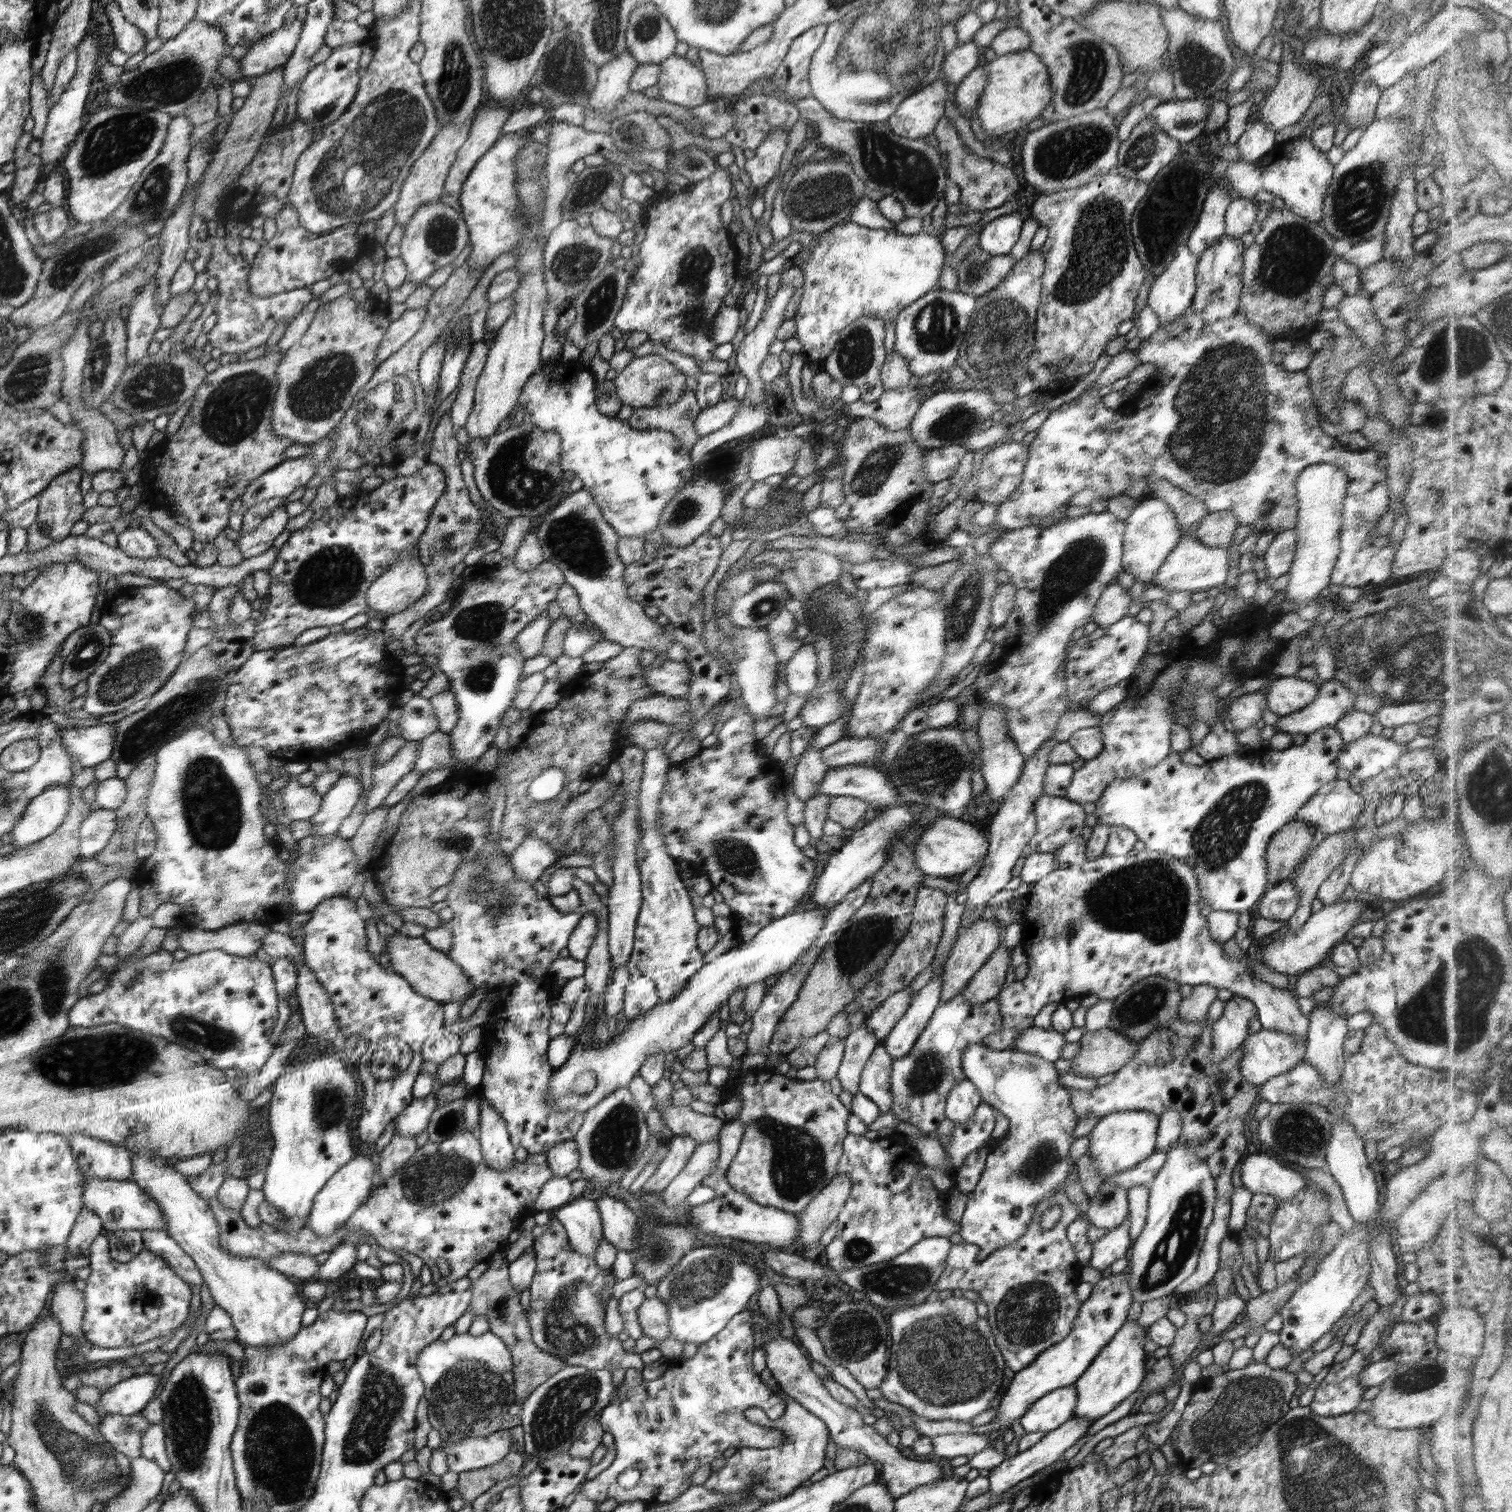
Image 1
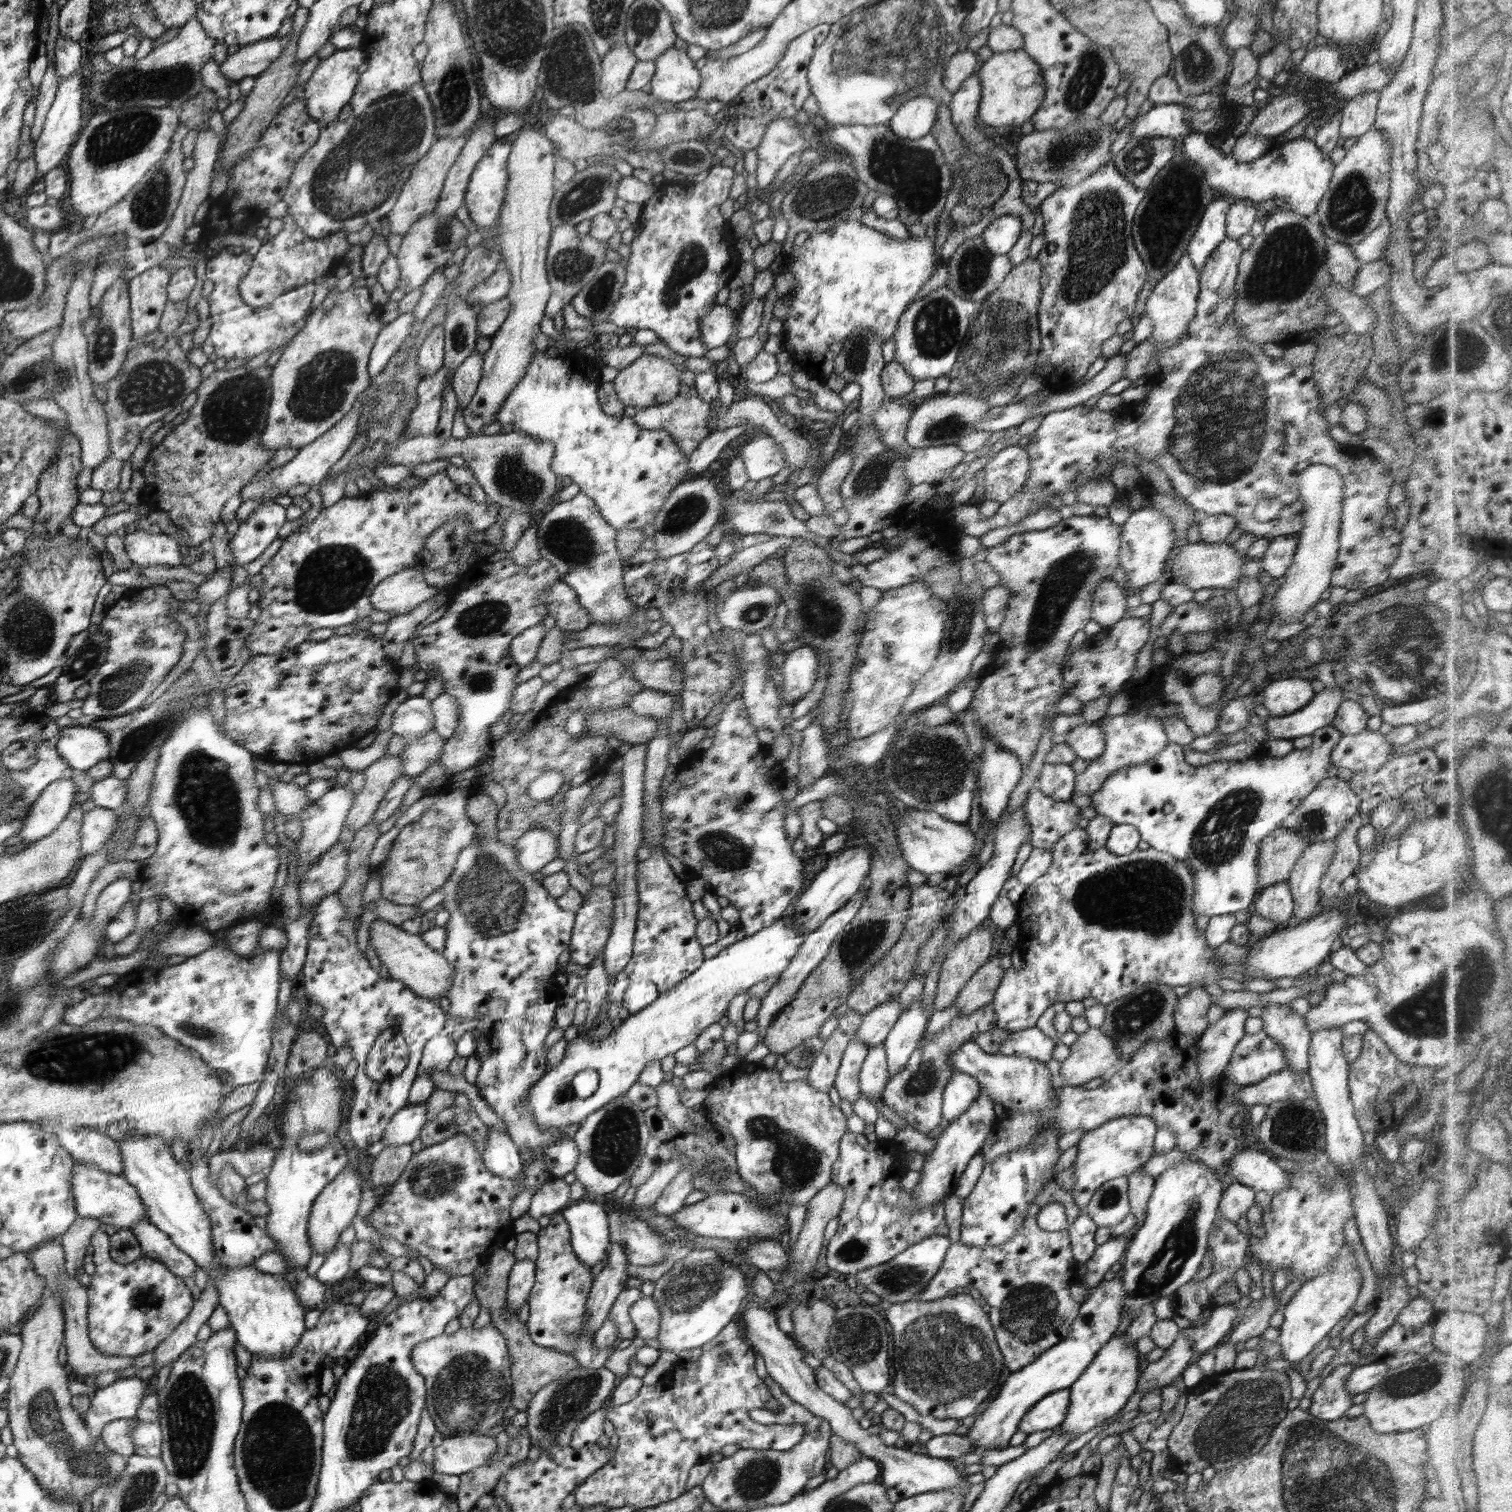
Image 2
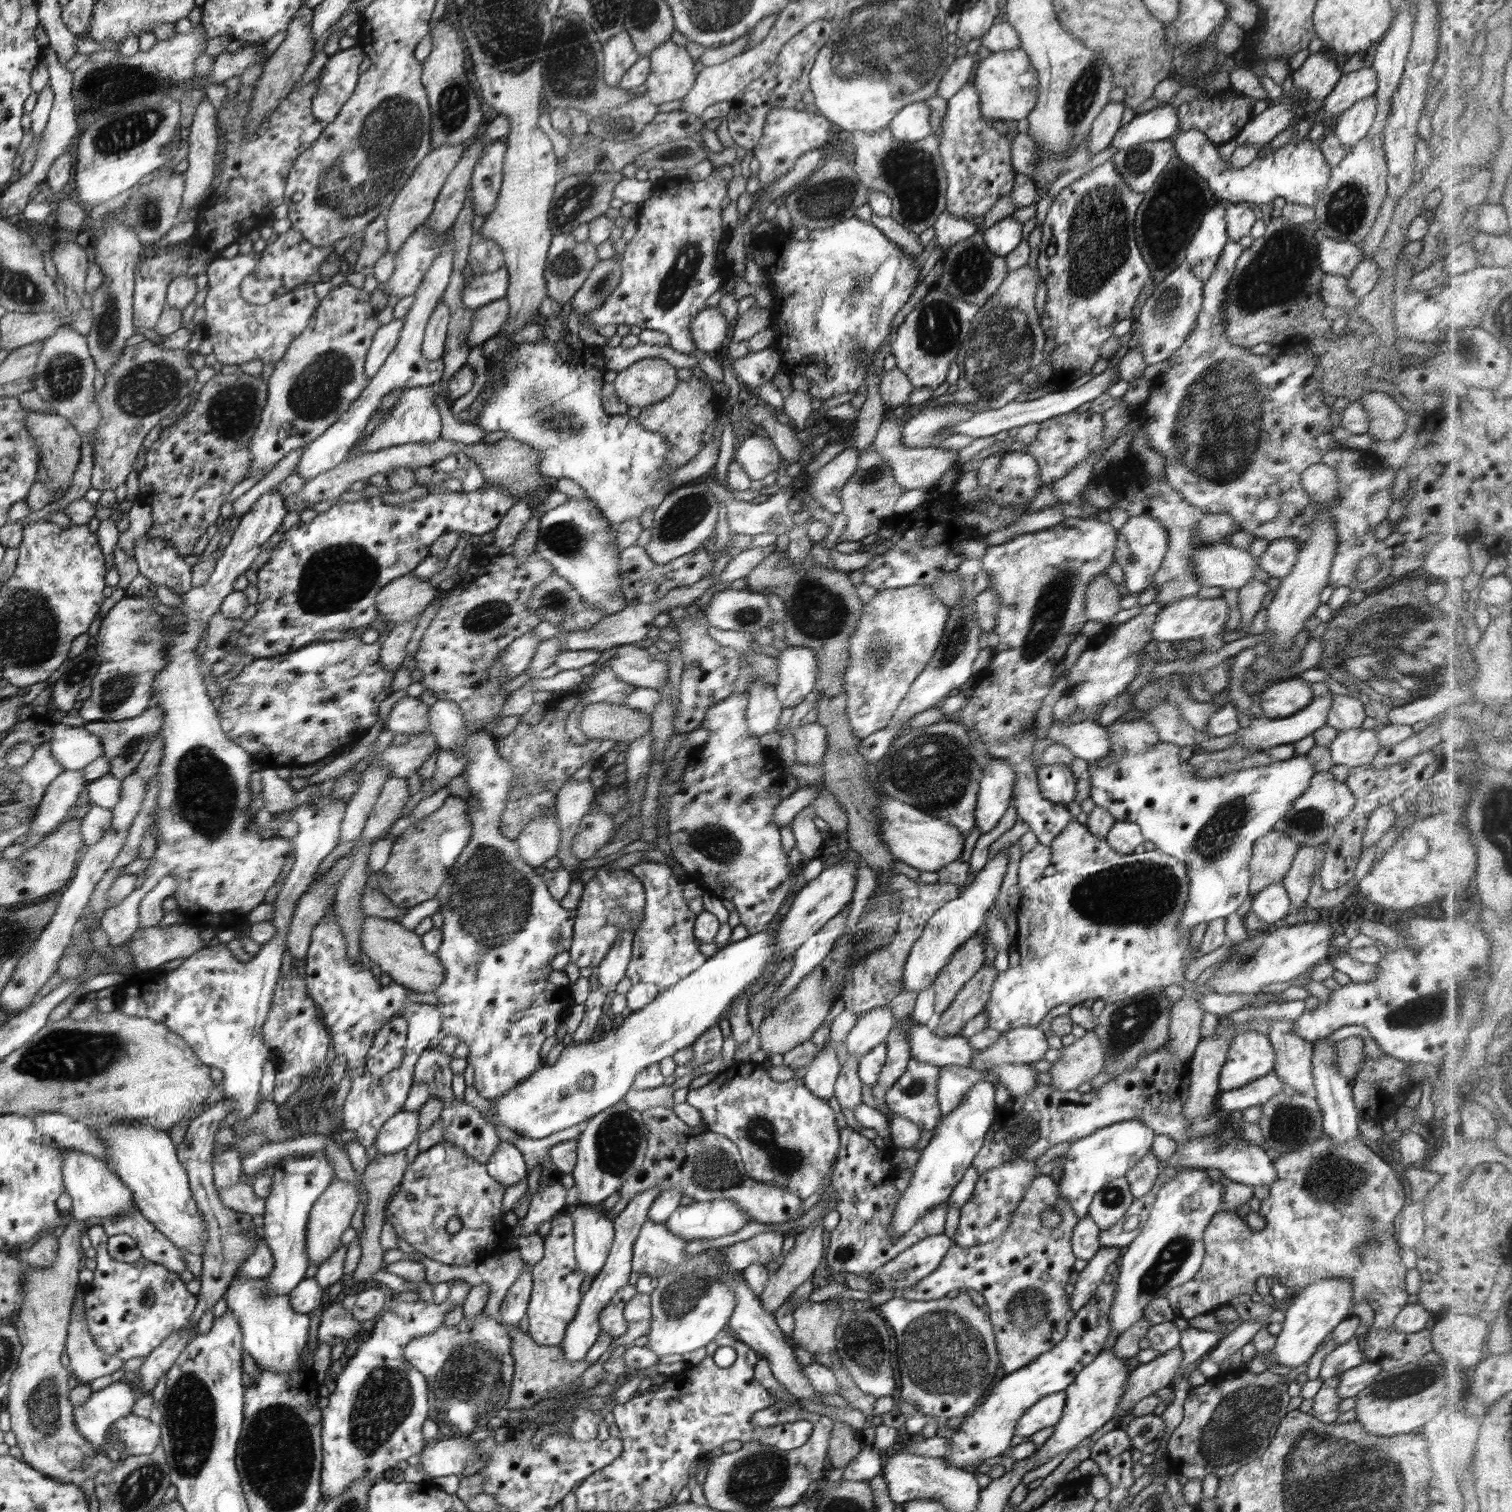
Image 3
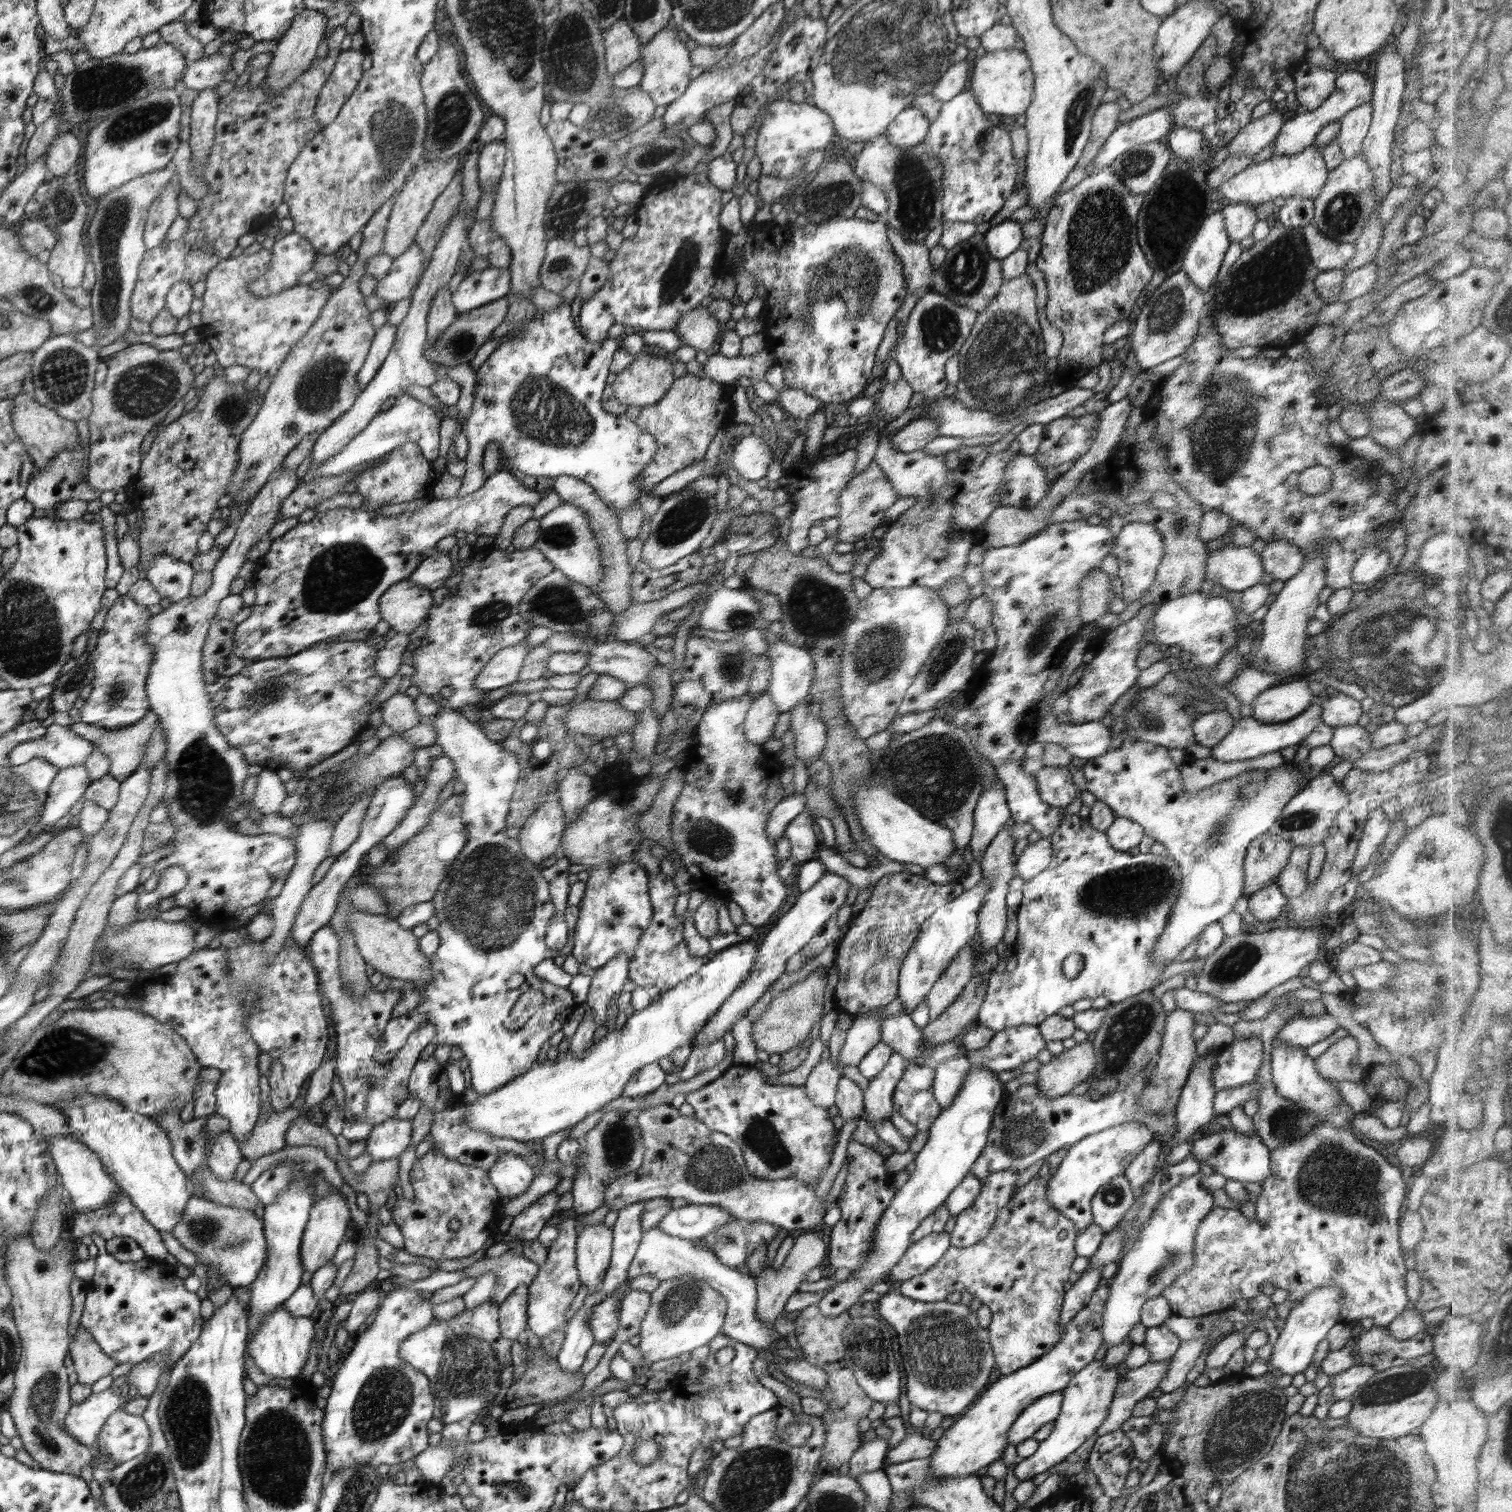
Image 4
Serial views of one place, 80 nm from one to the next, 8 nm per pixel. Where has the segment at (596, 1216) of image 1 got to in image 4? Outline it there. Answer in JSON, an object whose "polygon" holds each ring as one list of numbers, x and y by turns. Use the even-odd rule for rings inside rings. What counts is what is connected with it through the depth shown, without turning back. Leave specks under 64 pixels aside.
{"polygon":[[604,1223,585,1225,579,1232,576,1246,579,1276,588,1288,588,1295,601,1287,613,1249,613,1229]]}

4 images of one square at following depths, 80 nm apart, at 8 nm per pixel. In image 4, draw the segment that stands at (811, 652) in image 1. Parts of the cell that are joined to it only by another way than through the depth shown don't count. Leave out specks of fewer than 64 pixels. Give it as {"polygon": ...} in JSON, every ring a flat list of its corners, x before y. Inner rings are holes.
{"polygon":[[784,640,768,644,769,649,764,655,772,661,772,667,770,684,765,693,770,696,780,714,792,710,799,702,810,696,812,679,814,679,814,661,809,650,788,644]]}

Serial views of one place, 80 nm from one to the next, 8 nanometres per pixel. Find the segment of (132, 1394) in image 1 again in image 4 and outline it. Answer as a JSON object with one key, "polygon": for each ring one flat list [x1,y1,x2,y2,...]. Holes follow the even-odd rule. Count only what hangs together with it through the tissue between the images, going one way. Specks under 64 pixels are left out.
{"polygon":[[120,1388,98,1389,97,1393,91,1393,84,1402,74,1402,67,1411,67,1431,82,1444,94,1447,107,1419,120,1408,124,1409,128,1399,130,1398,126,1398]]}

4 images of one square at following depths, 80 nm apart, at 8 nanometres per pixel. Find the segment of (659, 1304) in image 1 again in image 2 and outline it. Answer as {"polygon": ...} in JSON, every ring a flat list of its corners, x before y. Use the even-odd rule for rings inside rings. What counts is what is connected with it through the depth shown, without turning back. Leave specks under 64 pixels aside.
{"polygon":[[642,1296,629,1310,635,1326,635,1338,657,1338,661,1314,652,1297]]}

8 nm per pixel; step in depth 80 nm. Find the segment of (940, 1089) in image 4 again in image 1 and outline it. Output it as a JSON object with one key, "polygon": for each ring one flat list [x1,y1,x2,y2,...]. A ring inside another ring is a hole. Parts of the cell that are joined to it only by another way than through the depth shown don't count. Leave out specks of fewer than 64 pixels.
{"polygon":[[964,1079,952,1087,952,1091,946,1097,945,1116,954,1122,960,1124,967,1122,980,1107,981,1095,972,1082]]}

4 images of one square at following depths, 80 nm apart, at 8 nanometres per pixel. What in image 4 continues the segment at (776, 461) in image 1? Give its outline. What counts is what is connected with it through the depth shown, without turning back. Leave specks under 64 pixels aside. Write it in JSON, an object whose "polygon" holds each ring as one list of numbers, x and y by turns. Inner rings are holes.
{"polygon":[[751,433,738,436,730,452,729,463,746,480,763,483,775,455,759,436]]}

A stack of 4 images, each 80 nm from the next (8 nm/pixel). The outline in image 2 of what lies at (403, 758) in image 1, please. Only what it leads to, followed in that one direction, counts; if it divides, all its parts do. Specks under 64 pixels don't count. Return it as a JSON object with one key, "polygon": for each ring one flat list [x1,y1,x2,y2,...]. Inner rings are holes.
{"polygon":[[384,756,362,771,365,778,365,785,362,788,362,791,355,795,355,803,349,810,346,823,344,824,346,830,351,830,353,833,356,833,360,832,364,826,370,824,372,819,374,819,376,810,378,810,380,801,384,798,387,790,394,784,394,781,397,778,400,778,403,775,403,764,401,762,403,762,402,757]]}

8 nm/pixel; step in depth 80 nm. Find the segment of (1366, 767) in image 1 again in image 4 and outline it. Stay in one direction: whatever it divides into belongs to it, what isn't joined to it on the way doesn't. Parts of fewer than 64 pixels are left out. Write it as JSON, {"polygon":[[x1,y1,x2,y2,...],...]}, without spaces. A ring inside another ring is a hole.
{"polygon":[[1353,724,1352,726,1336,727,1329,745,1340,761,1353,762,1370,752,1370,749,1373,748,1373,740,1368,730]]}

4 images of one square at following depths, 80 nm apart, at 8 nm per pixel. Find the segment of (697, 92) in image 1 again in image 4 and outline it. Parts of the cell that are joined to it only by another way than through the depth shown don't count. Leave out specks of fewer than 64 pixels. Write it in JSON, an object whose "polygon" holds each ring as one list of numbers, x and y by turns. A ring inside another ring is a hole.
{"polygon":[[669,24,655,37,641,45,642,66,644,75,638,88,648,93,656,106,668,106,677,100,690,85,690,70,692,70,691,54,685,43,678,38,673,29,674,24]]}

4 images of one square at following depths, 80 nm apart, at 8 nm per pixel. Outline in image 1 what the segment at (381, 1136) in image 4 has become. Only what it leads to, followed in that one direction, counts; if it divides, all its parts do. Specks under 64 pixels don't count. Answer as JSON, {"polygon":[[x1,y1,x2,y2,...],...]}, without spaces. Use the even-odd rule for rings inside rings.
{"polygon":[[434,1092,424,1098,414,1098,410,1106,395,1118,396,1131,394,1135,416,1137,429,1125,436,1109,436,1094]]}

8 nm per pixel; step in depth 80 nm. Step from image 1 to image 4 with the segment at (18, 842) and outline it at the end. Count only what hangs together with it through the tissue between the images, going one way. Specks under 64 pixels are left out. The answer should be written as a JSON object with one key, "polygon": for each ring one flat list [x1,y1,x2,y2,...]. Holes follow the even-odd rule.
{"polygon":[[84,764,60,769,55,782,51,784,51,792,48,794,46,807,43,808,40,828,52,826,56,821,64,818,80,797,84,796,91,782]]}

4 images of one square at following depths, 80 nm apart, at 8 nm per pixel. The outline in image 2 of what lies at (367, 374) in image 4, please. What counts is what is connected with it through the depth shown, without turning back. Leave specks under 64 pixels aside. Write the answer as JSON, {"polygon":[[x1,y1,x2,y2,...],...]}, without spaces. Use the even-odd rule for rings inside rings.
{"polygon":[[412,311,400,314,394,321,387,324,379,332,379,339,371,350,369,371,372,378,376,378,394,358,395,354,403,348,404,341,415,330,415,316]]}

